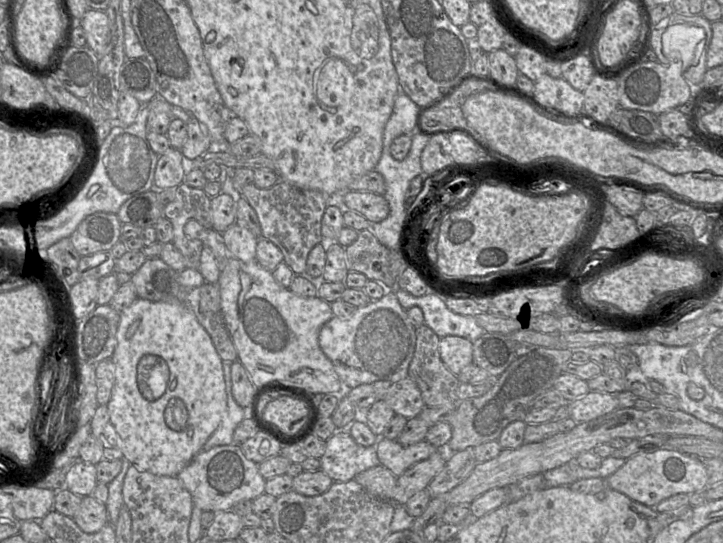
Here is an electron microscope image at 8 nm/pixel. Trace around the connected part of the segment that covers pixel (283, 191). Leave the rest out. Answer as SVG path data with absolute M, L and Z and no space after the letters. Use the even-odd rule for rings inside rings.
M283 180L268 189L260 189L251 183L244 186L239 194L256 212L261 238L271 241L279 248L283 254L283 262L295 275L306 275L308 254L324 241L321 221L328 206L328 197L320 191L302 189Z

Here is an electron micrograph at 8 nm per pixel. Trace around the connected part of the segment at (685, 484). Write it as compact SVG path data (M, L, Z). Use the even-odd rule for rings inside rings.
M661 448L655 451L639 452L626 459L624 465L606 478L606 481L610 489L618 491L646 507L655 507L661 501L676 494L704 491L707 488L707 470L703 461L694 455Z

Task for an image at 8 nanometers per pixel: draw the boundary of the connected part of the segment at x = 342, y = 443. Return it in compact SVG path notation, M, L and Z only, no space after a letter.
M338 430L326 441L324 454L319 458L321 470L335 482L355 479L359 446L348 430Z

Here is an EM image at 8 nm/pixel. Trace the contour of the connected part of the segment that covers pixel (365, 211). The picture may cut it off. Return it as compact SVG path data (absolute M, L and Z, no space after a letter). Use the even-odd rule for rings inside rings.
M351 190L342 194L342 207L353 210L374 223L385 220L390 211L383 195Z

